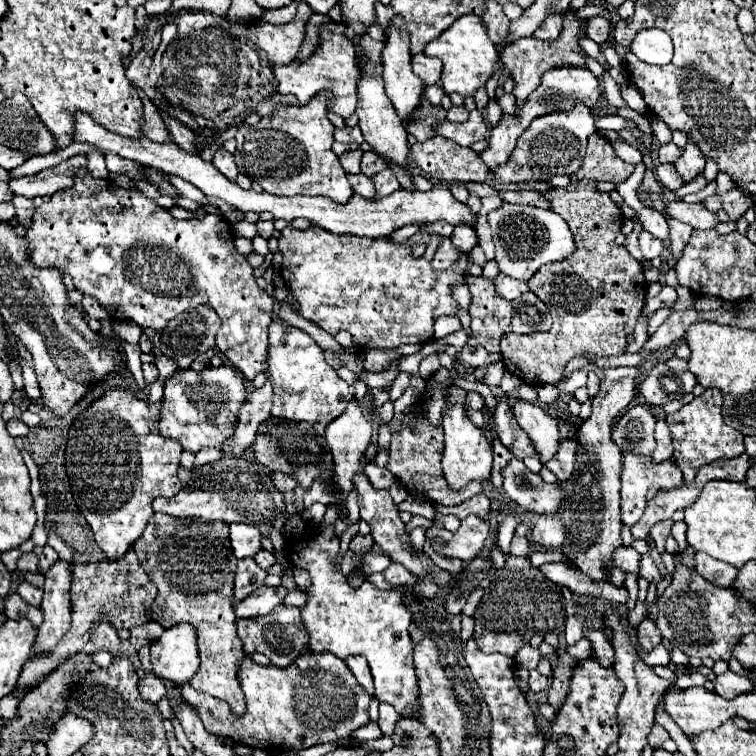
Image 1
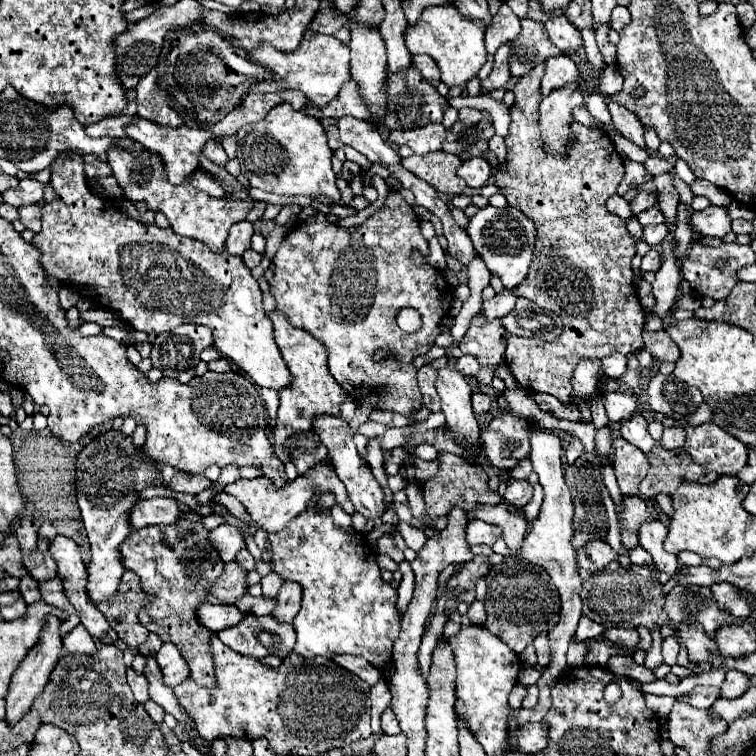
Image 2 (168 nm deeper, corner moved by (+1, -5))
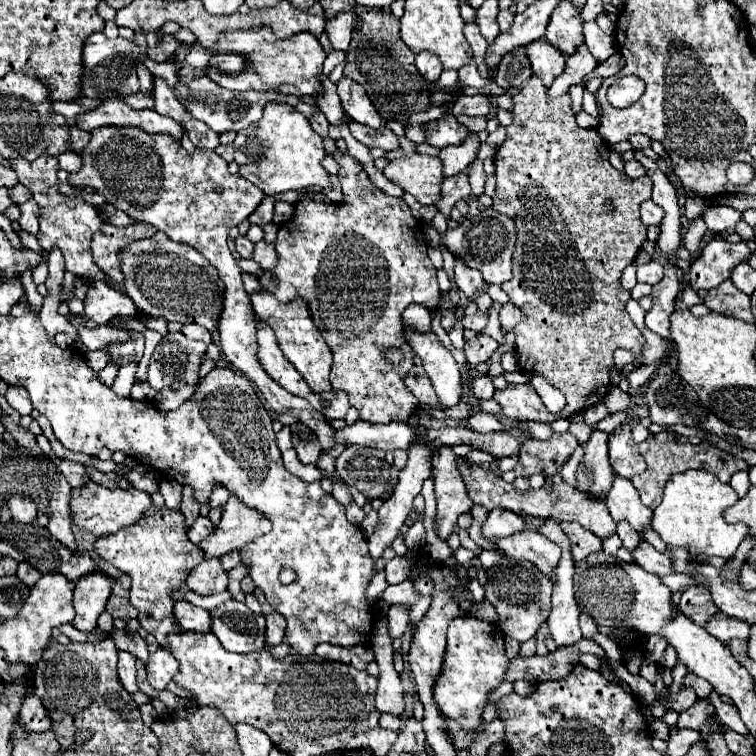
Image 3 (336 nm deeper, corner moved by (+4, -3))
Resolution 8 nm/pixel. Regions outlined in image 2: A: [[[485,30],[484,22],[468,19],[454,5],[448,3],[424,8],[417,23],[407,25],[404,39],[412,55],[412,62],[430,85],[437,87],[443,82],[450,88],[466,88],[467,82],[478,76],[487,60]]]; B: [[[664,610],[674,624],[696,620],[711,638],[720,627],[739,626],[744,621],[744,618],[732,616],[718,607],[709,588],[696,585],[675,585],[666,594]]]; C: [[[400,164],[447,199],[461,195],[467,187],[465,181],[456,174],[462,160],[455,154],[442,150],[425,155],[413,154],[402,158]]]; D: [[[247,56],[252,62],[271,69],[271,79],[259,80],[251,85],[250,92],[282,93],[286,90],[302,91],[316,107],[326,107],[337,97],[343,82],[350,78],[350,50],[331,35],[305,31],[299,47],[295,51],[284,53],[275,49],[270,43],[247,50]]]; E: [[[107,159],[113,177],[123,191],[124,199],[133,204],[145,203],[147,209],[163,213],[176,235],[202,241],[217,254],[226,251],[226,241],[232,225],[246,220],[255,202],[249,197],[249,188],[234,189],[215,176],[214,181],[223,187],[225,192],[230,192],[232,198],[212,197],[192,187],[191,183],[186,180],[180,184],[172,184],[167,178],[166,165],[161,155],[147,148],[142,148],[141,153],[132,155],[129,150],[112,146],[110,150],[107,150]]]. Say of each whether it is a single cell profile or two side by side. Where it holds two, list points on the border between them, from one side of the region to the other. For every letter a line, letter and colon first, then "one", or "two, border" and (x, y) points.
A: two, border (412, 56), (420, 53), (430, 56), (438, 67), (439, 78), (442, 81)
B: one
C: one
D: one
E: one

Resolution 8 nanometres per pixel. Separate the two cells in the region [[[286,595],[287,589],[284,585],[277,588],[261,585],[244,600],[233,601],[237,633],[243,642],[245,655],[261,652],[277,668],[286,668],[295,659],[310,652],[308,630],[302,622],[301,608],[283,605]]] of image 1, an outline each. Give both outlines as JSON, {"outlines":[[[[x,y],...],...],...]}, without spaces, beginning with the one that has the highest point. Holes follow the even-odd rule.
{"outlines":[[[[261,585],[244,600],[233,601],[236,617],[253,618],[271,614],[277,606],[283,605],[286,595],[287,589],[284,585],[277,586],[277,588]]],[[[281,605],[272,610],[271,614],[253,618],[237,618],[236,624],[245,655],[261,652],[277,668],[286,668],[293,664],[295,659],[310,652],[308,630],[302,622],[301,608]]]]}

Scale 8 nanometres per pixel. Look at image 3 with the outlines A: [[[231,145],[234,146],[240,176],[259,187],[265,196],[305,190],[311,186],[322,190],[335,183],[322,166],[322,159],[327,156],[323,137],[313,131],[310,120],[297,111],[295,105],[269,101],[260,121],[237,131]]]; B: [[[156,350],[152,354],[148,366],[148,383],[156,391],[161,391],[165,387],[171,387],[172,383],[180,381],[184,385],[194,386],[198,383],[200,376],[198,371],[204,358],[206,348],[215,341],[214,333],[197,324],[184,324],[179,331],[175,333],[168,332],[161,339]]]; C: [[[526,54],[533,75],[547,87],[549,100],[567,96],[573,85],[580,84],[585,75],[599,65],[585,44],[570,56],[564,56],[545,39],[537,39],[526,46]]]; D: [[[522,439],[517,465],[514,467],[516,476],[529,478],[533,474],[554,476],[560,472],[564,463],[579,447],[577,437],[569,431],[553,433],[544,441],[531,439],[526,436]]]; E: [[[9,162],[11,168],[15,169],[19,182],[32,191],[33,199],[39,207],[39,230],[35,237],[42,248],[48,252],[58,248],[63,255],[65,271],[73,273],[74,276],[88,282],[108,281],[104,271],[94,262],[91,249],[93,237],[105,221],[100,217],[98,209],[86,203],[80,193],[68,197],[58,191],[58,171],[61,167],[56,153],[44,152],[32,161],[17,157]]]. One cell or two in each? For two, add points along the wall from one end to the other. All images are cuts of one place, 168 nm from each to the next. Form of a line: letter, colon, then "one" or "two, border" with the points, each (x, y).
A: one
B: one
C: two, border (566, 57), (564, 59), (563, 71), (548, 87)
D: one
E: one

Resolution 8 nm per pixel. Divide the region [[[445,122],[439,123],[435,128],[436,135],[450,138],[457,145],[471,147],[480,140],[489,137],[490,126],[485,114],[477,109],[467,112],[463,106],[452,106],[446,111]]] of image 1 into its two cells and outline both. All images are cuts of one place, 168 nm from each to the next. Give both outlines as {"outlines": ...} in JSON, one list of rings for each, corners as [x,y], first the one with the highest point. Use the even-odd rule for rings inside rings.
{"outlines":[[[[452,106],[452,108],[446,111],[445,115],[446,120],[454,123],[466,122],[468,117],[469,112],[467,112],[463,106],[460,106],[459,108],[457,106]]],[[[475,109],[469,113],[466,122],[454,123],[445,120],[445,122],[439,123],[435,130],[436,135],[440,135],[440,137],[450,138],[460,146],[471,147],[475,142],[489,137],[490,126],[485,114]]]]}

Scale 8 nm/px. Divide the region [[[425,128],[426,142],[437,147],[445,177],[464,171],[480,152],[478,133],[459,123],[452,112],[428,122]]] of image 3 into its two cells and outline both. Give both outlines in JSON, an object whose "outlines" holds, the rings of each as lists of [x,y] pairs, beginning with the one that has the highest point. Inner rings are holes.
{"outlines":[[[[452,112],[445,113],[442,117],[425,124],[427,128],[426,142],[439,148],[448,145],[463,143],[468,135],[468,129],[463,123],[459,123]]],[[[468,131],[463,143],[439,148],[438,155],[443,164],[444,176],[453,176],[466,169],[480,152],[480,141],[476,131]]]]}

